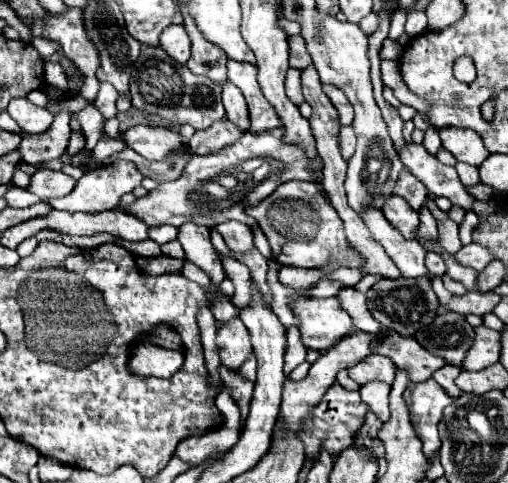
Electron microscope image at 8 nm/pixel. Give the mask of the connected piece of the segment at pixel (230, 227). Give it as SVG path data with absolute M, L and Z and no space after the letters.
M222 222L216 226L216 230L222 234L222 238L226 240L226 246L232 252L244 254L248 250L254 248L254 238L252 238L252 230L246 224L238 224L238 222Z

